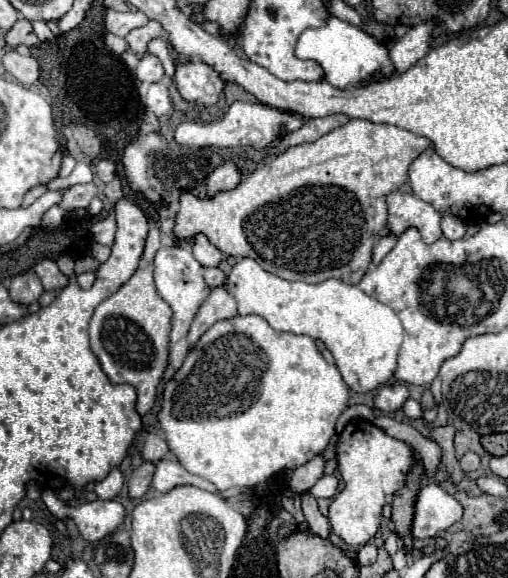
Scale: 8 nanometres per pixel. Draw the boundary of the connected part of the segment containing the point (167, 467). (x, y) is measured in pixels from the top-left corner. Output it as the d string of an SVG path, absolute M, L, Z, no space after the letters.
M168 458L156 462L156 472L154 472L154 478L152 478L152 486L158 492L170 492L174 486L186 486L186 484L218 494L218 490L212 482L208 482L208 480L196 476L196 474L190 474L180 462L168 460Z

